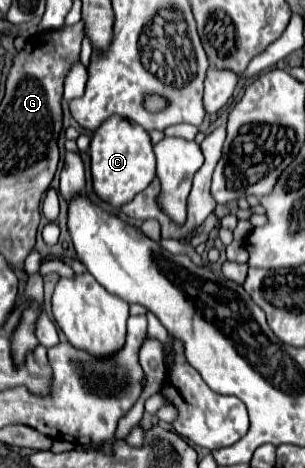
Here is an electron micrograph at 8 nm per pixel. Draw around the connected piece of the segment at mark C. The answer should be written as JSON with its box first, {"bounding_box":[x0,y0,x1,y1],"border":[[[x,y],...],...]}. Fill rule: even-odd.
{"bounding_box":[89,116,155,208],"border":[[[111,116],[95,130],[89,154],[91,154],[93,190],[103,202],[115,208],[121,208],[123,204],[133,200],[155,178],[155,154],[149,134],[139,124],[125,120],[121,116]]]}

